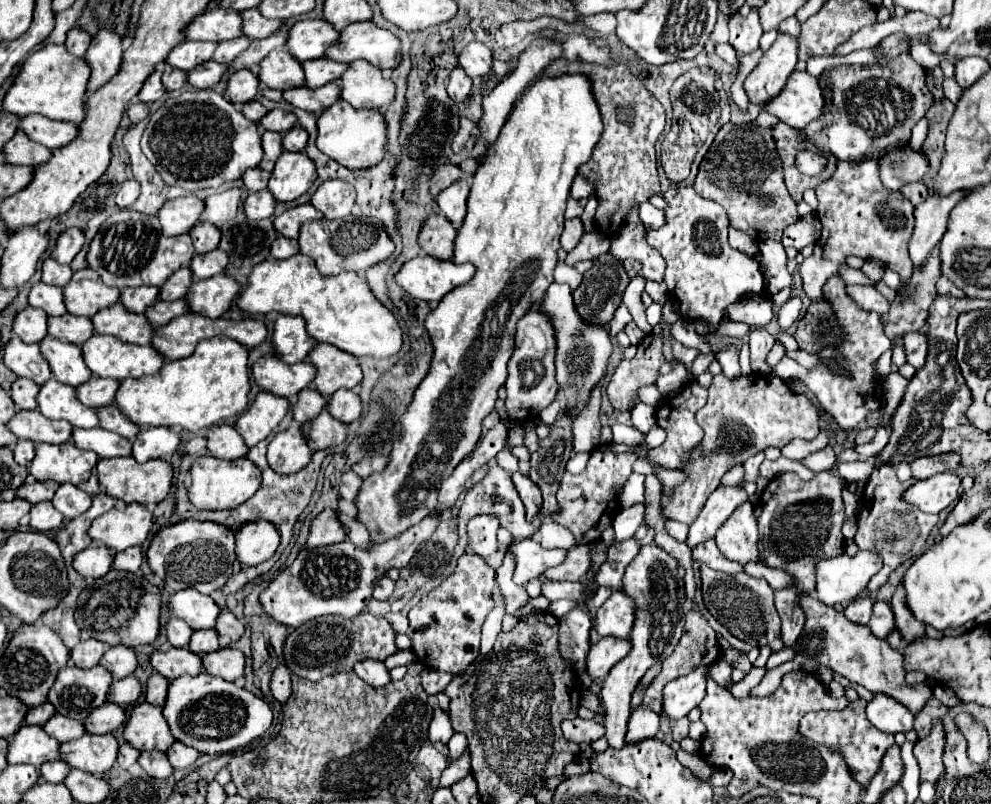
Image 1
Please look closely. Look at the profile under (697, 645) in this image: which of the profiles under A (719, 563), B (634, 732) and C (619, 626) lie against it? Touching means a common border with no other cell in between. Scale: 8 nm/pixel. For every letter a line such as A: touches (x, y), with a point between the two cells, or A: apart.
A: apart
B: touches (650, 708)
C: apart

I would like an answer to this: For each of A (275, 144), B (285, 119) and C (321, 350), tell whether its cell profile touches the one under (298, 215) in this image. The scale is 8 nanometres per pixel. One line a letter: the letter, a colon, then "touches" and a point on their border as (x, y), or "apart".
A: apart
B: apart
C: apart

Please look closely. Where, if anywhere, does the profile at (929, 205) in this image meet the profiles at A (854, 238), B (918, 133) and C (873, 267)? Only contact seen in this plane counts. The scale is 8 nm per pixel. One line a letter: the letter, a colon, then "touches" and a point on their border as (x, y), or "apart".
A: touches (910, 238)
B: apart
C: apart

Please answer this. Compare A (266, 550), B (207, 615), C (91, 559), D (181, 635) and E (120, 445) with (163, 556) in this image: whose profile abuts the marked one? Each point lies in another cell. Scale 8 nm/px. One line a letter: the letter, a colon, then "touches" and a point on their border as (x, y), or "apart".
A: touches (235, 548)
B: touches (195, 589)
C: apart
D: apart
E: apart

